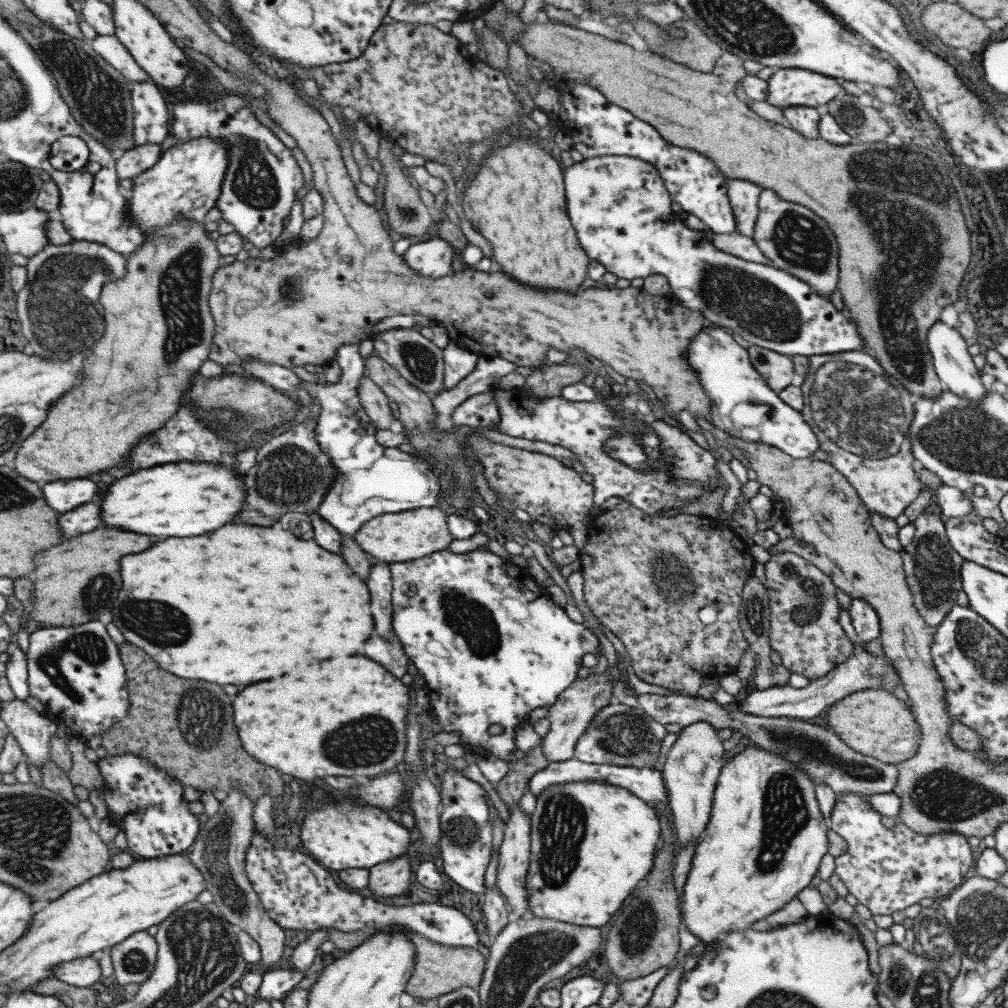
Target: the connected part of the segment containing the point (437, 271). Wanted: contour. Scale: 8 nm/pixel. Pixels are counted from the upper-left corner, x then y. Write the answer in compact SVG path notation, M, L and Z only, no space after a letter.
M440 236L415 240L402 255L408 268L426 278L442 278L457 267L454 248Z

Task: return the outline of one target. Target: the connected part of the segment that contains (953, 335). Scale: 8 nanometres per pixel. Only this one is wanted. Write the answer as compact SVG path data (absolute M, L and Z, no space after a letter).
M938 320L928 330L927 343L928 350L932 355L935 372L939 379L948 386L947 390L954 392L960 398L966 398L967 400L980 404L984 400L986 389L984 389L984 384L982 384L979 370L974 365L974 361L972 361L972 355L968 353L968 345L966 345L966 341L964 341L958 330Z

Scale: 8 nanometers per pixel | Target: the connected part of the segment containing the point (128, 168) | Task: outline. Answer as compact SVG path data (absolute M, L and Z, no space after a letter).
M144 144L144 146L126 149L122 157L116 160L118 179L136 179L145 170L152 168L161 157L161 144Z

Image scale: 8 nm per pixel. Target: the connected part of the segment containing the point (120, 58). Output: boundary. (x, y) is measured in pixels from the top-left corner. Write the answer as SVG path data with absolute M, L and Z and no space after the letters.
M96 36L90 40L92 49L110 64L115 70L132 84L134 82L151 82L145 71L139 67L130 55L130 52L120 43L120 39L114 36Z

